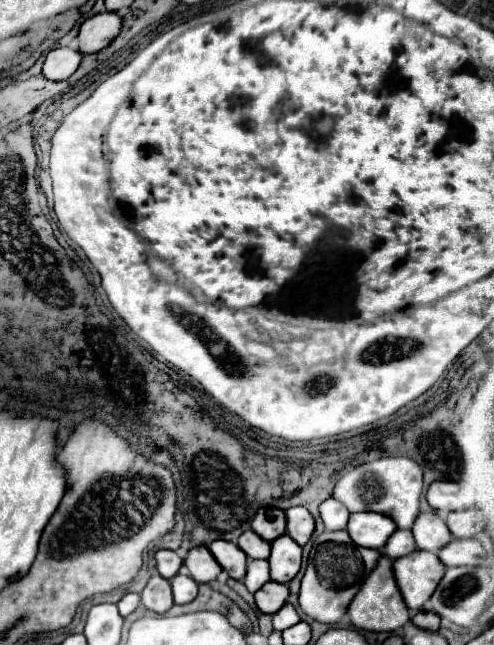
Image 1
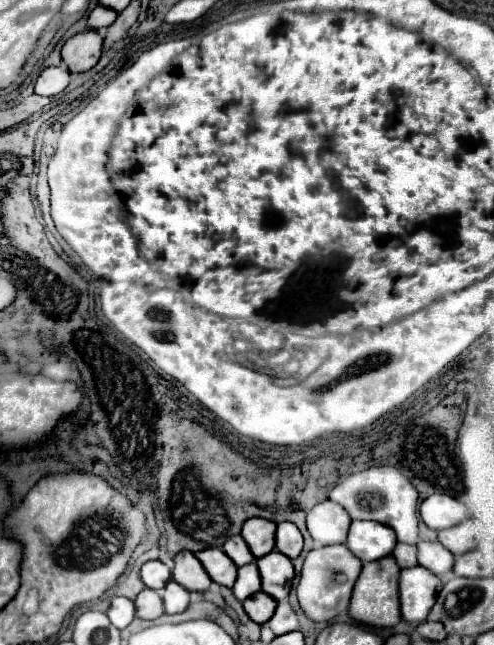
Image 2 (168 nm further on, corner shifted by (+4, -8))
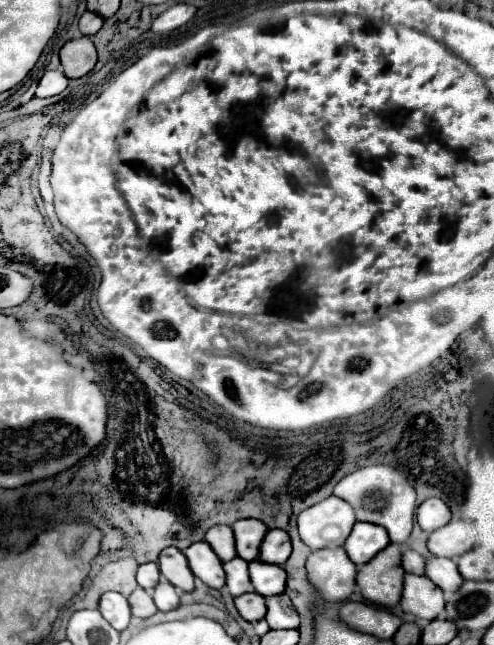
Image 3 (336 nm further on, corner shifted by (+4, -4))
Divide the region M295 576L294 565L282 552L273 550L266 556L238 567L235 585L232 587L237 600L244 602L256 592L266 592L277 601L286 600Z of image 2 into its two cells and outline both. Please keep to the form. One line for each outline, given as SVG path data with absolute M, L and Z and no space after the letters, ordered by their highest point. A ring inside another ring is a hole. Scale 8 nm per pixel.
M274 549L266 556L256 559L256 563L261 576L261 591L279 602L286 600L295 576L291 559Z
M256 562L238 567L235 585L232 587L237 600L244 602L248 596L261 591L261 576Z

